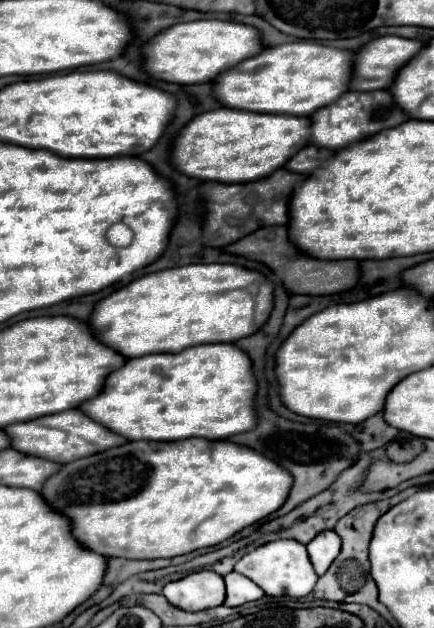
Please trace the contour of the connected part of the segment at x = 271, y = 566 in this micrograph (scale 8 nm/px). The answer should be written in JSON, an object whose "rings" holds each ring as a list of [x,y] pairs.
{"rings":[[[274,540],[264,546],[258,546],[250,554],[246,554],[242,560],[238,560],[234,570],[248,576],[252,582],[256,582],[268,596],[300,598],[300,596],[310,594],[318,580],[312,564],[310,564],[306,546],[296,540]]]}

